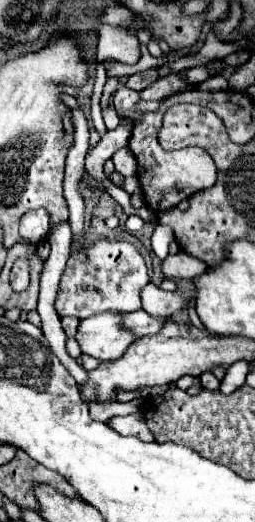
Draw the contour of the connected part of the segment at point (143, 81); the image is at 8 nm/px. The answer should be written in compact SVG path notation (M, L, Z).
M147 69L143 73L135 73L127 79L127 87L135 89L135 91L143 91L145 87L149 87L153 81L155 81L155 69Z

